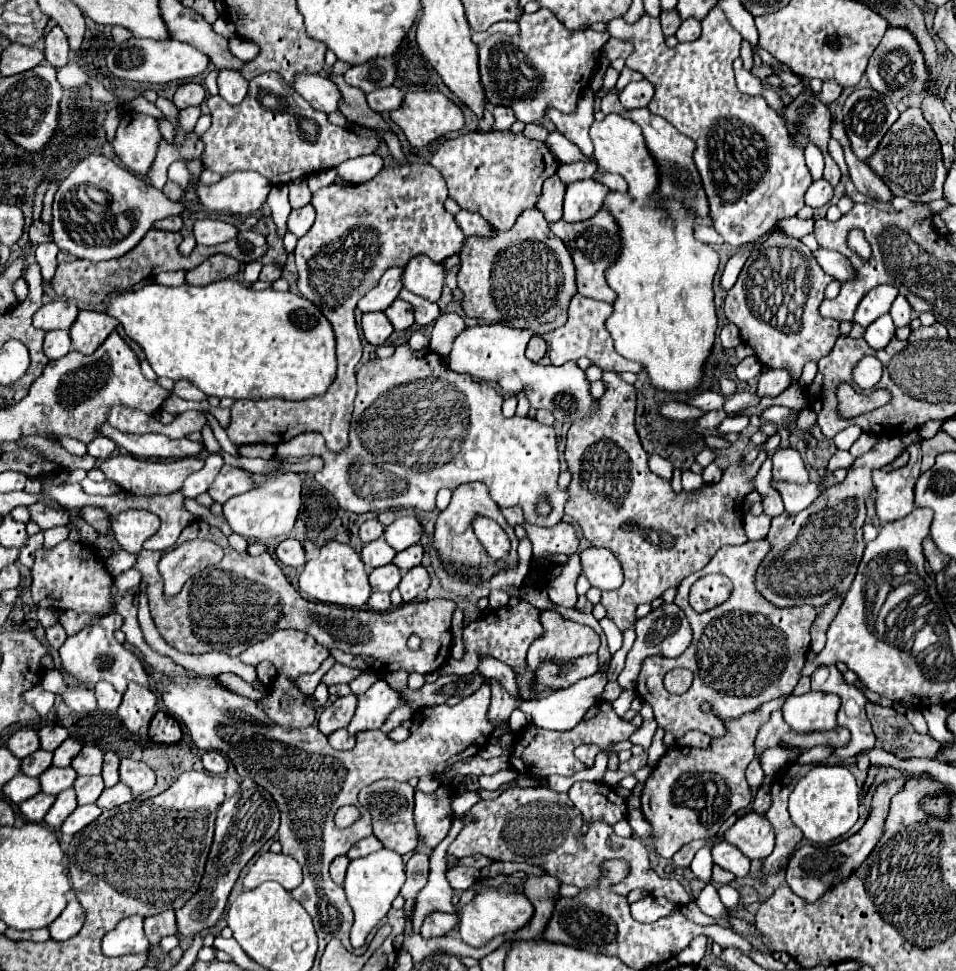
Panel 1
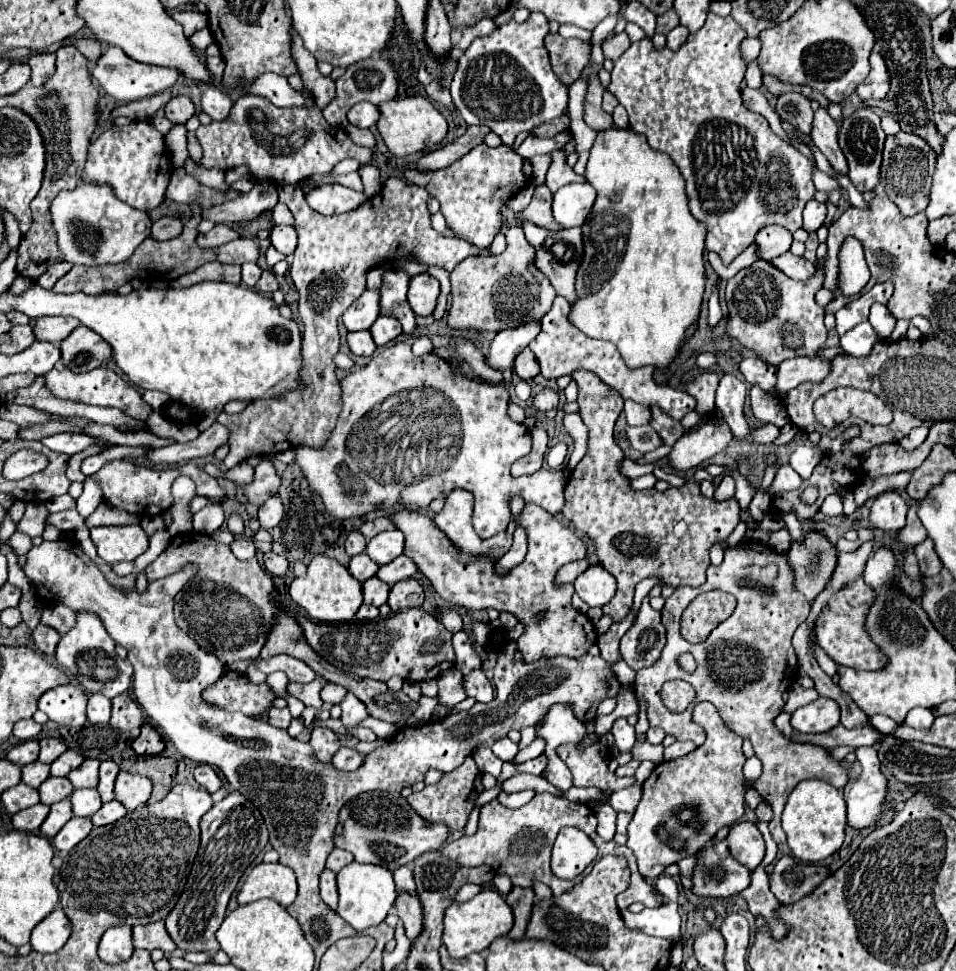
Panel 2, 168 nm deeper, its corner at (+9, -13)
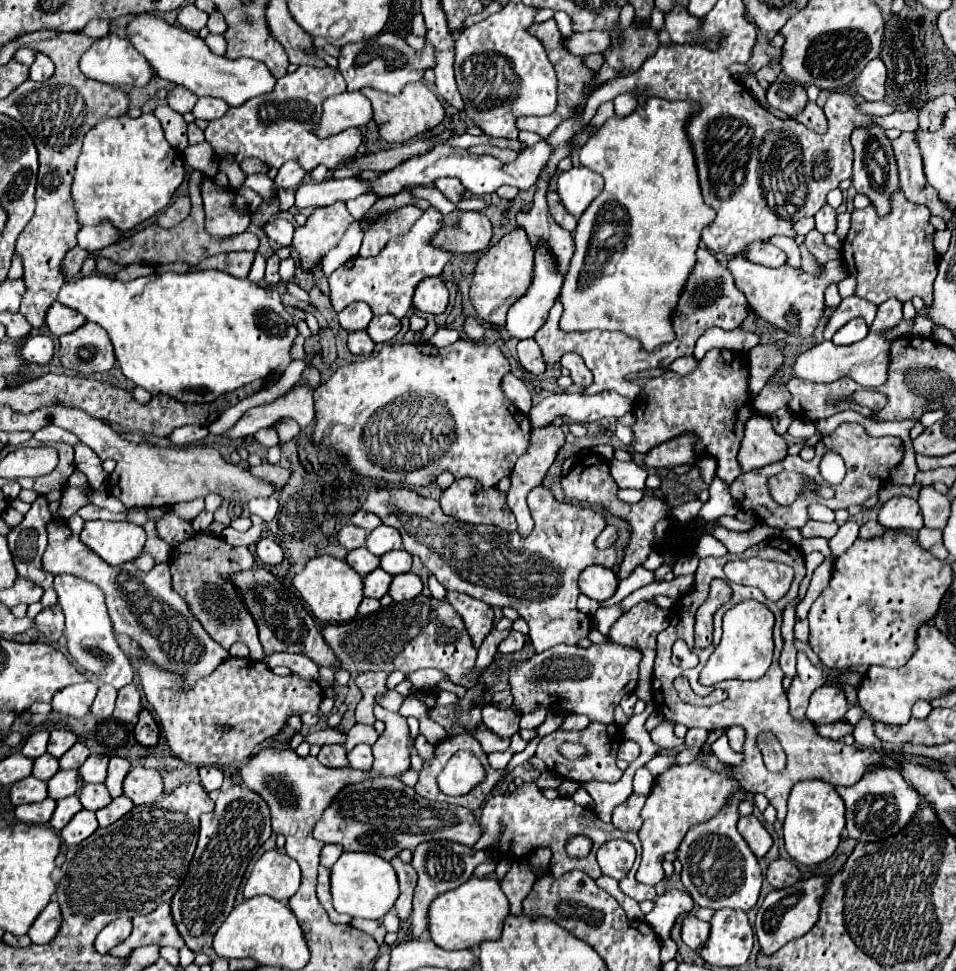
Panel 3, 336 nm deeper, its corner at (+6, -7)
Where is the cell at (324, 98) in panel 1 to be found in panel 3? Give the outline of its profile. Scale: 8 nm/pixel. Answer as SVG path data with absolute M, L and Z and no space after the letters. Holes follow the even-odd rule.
M141 13L137 19L133 19L127 27L127 37L133 43L133 47L149 61L157 77L183 85L197 97L207 95L223 99L229 107L239 107L257 95L269 93L269 89L273 89L273 85L277 83L275 77L269 73L269 69L261 65L261 61L245 57L227 59L215 55L199 35L169 25L151 13Z

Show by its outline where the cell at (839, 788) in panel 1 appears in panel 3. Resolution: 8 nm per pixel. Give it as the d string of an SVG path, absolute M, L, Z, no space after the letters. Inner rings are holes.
M801 781L791 789L789 811L783 821L785 849L791 859L807 867L827 861L841 841L843 827L845 827L845 803L841 801L833 785L825 781Z

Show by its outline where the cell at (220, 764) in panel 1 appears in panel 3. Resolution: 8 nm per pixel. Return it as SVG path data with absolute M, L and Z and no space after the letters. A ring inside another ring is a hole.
M201 767L199 775L201 775L201 785L203 785L203 789L207 793L215 791L215 789L221 789L221 785L223 785L223 773L217 767Z

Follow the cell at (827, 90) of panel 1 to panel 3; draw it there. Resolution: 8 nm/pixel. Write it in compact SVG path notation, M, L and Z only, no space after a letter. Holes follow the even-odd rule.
M883 101L877 102L865 102L859 106L859 108L866 113L882 116L882 114L891 114L894 111L892 103Z

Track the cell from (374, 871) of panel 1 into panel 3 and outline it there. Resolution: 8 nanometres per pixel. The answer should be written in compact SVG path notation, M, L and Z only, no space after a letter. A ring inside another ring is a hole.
M345 851L331 867L331 895L337 913L363 919L383 919L383 915L393 907L397 893L399 885L391 863L375 853Z

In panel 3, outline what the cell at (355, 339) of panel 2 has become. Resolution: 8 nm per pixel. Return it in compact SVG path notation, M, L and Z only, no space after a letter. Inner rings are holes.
M367 331L349 333L349 351L351 351L353 355L365 357L365 355L371 355L373 349L375 349L375 343L373 343L371 337L367 335Z

